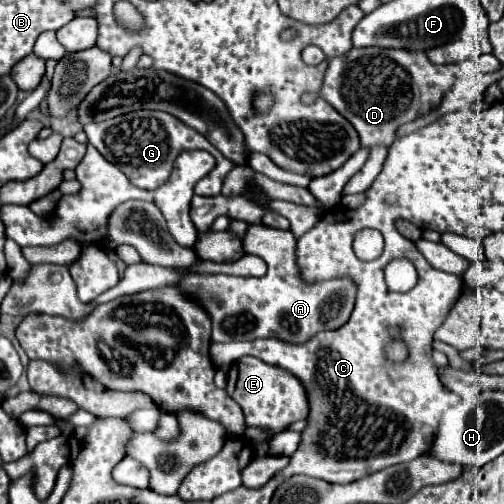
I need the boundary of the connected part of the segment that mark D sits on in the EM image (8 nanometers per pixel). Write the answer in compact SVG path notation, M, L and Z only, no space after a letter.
M353 47L349 53L329 61L329 67L323 77L323 85L317 95L323 97L327 103L331 103L333 109L339 111L355 127L361 139L361 147L375 147L375 145L389 147L397 139L397 129L401 125L425 117L441 105L445 93L453 87L459 67L463 67L463 63L435 65L427 59L425 53L407 53L403 49L375 49L375 47L355 49Z

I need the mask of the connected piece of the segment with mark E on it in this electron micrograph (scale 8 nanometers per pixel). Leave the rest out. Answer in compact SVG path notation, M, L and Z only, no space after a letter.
M241 357L231 367L233 369L227 373L227 391L241 405L247 427L259 427L269 431L269 435L277 435L295 421L309 417L307 391L289 371L267 365L257 357Z

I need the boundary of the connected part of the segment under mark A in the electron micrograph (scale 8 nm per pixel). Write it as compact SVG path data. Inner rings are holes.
M249 225L243 240L247 254L266 259L269 265L263 277L233 275L187 275L175 283L175 289L199 301L211 317L211 343L251 341L259 337L279 337L291 343L305 343L323 329L337 329L349 319L357 285L349 277L327 279L317 283L303 281L295 263L297 239L291 231L277 231L265 225ZM325 303L325 313L323 313Z

